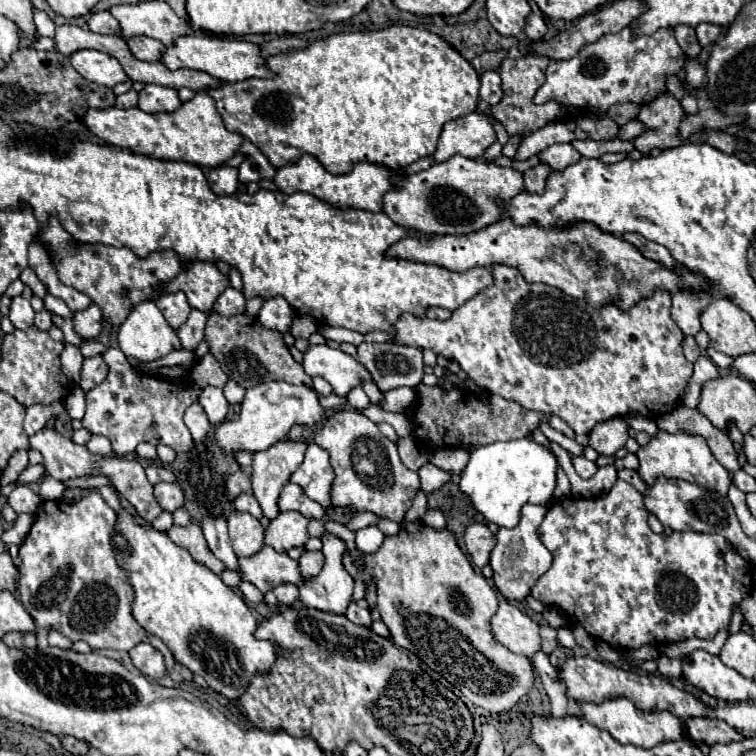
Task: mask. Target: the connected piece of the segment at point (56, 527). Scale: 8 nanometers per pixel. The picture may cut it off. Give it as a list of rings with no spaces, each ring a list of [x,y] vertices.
[[[90,489],[90,493],[86,497],[82,497],[80,501],[64,501],[64,499],[58,499],[58,501],[42,501],[40,507],[36,509],[36,519],[32,523],[32,529],[28,533],[28,537],[24,539],[24,543],[20,545],[20,559],[22,559],[22,565],[20,565],[20,579],[18,579],[18,595],[20,595],[20,601],[22,605],[26,607],[26,611],[34,617],[36,621],[36,627],[38,629],[58,629],[62,635],[66,635],[70,641],[86,641],[90,645],[90,649],[98,651],[98,649],[118,649],[118,651],[130,651],[132,647],[136,647],[138,643],[144,641],[146,637],[146,631],[140,627],[140,623],[132,617],[132,585],[128,585],[128,573],[124,573],[124,569],[120,569],[118,561],[116,561],[116,551],[114,551],[114,545],[118,545],[118,549],[126,549],[126,541],[122,537],[122,533],[118,533],[116,529],[116,513],[114,509],[110,509],[106,505],[106,501],[102,499],[102,495],[98,493],[98,489]]]

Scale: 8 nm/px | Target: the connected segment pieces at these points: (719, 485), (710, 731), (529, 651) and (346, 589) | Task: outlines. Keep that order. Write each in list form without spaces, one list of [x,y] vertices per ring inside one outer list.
[[[658,431],[656,437],[652,437],[652,441],[642,447],[638,453],[640,459],[640,477],[652,485],[656,477],[674,477],[674,479],[684,479],[690,481],[694,485],[700,485],[702,489],[710,489],[710,491],[718,491],[720,495],[726,497],[728,487],[730,487],[730,473],[716,461],[716,457],[712,457],[706,441],[698,435],[686,435],[682,431],[678,433],[664,433]]]
[[[696,717],[696,719],[686,719],[686,729],[690,739],[706,745],[714,743],[732,743],[744,739],[740,731],[730,727],[726,721],[712,719],[712,717]]]
[[[500,599],[500,607],[490,621],[490,629],[496,641],[516,655],[532,657],[540,649],[538,625],[506,599]]]
[[[326,533],[321,540],[325,557],[322,571],[318,577],[312,577],[300,587],[300,601],[306,607],[344,615],[354,589],[352,577],[342,567],[342,553],[346,551],[346,545],[332,533]]]

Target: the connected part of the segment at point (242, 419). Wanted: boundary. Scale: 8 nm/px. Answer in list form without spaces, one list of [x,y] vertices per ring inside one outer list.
[[[286,381],[260,383],[246,391],[242,401],[242,411],[236,421],[218,425],[216,441],[226,453],[236,453],[240,449],[266,451],[274,443],[288,437],[294,425],[316,425],[324,419],[324,407],[320,405],[320,395],[308,385],[290,385]]]

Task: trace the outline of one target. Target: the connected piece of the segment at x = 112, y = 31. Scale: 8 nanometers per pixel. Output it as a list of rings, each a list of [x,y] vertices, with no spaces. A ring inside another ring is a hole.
[[[108,11],[94,13],[92,19],[88,21],[90,31],[100,33],[100,35],[118,35],[120,37],[120,25],[116,25],[116,19]]]

